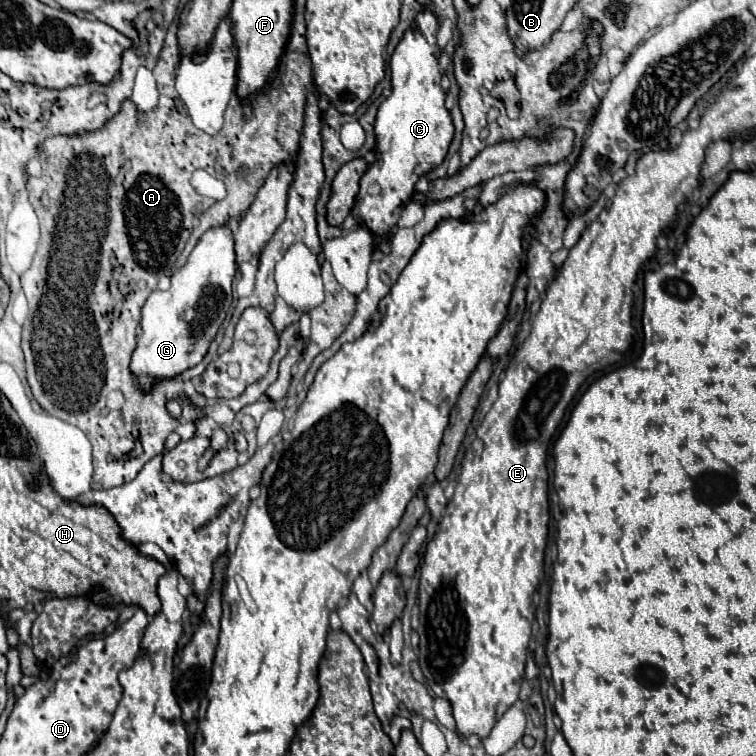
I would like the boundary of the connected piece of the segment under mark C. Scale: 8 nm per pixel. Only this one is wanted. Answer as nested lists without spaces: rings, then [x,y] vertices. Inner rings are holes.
[[[423,7],[415,13],[413,25],[403,33],[391,55],[393,93],[377,111],[377,159],[361,179],[361,189],[353,207],[357,221],[373,231],[375,245],[387,239],[387,233],[397,225],[401,209],[411,199],[415,183],[421,175],[441,165],[453,139],[453,121],[445,107],[445,91],[441,89],[443,73],[435,55],[437,31],[439,17],[429,11],[429,7]]]

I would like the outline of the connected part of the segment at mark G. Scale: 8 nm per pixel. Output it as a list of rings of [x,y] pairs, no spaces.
[[[225,223],[219,227],[211,227],[201,235],[187,263],[171,275],[171,287],[167,291],[153,291],[149,295],[147,303],[143,305],[141,335],[137,337],[137,347],[131,359],[131,371],[135,373],[143,389],[149,389],[159,379],[169,379],[183,373],[185,369],[197,365],[205,357],[209,343],[215,339],[227,315],[227,309],[231,307],[231,283],[233,283],[235,271],[237,271],[235,239],[233,239],[233,231],[229,223]]]

